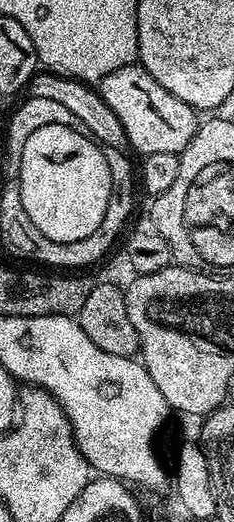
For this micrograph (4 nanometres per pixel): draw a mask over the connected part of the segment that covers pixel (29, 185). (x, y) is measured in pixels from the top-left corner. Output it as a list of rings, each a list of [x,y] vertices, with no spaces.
[[[64,124],[41,126],[41,130],[33,130],[21,150],[21,170],[17,179],[29,222],[33,222],[33,226],[37,226],[37,230],[41,230],[41,234],[53,242],[77,242],[78,239],[89,238],[89,234],[97,230],[105,217],[111,186],[109,165],[105,162],[103,148],[86,131]]]

